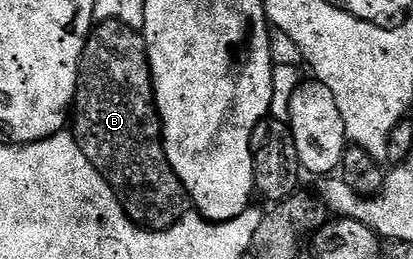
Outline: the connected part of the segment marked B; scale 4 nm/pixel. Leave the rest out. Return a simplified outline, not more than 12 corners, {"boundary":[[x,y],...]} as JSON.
{"boundary":[[115,19],[79,62],[73,134],[124,213],[188,214],[147,42]]}

